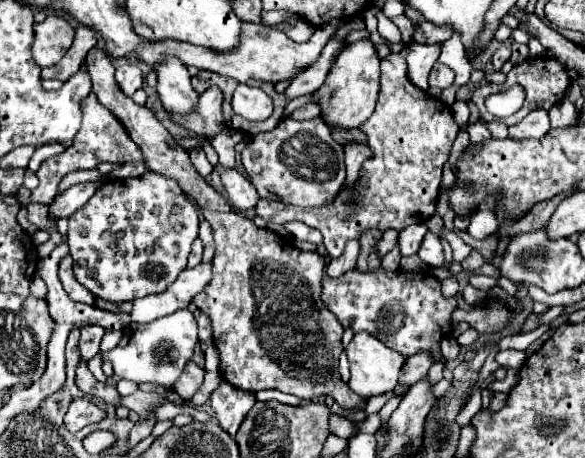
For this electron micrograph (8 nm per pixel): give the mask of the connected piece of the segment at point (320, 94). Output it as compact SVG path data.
M360 40L356 44L348 44L342 48L324 84L316 92L297 97L286 105L283 120L290 117L295 108L300 108L306 102L314 102L320 106L320 118L326 120L326 126L330 130L360 128L364 120L370 118L370 114L374 112L378 90L380 90L380 58L376 56L374 44L370 40Z

